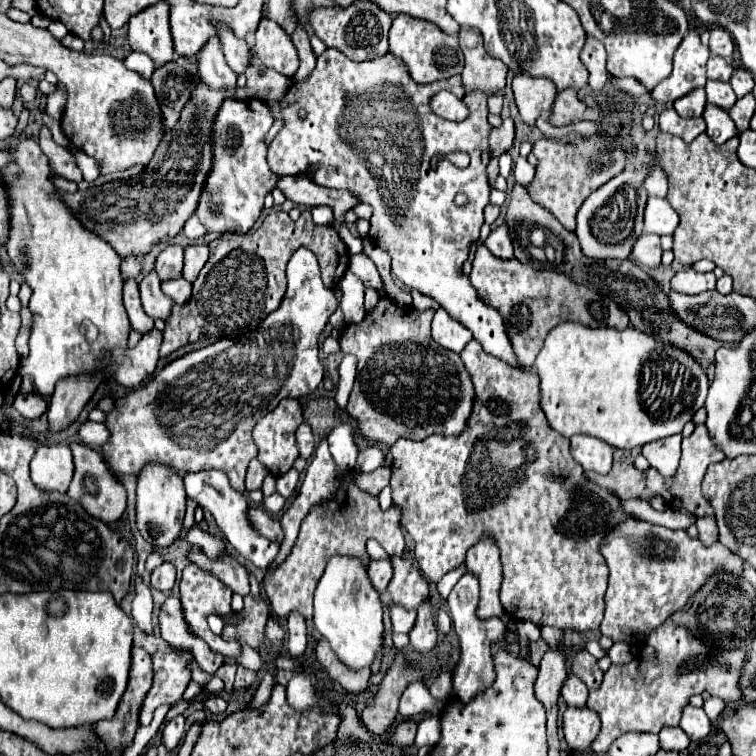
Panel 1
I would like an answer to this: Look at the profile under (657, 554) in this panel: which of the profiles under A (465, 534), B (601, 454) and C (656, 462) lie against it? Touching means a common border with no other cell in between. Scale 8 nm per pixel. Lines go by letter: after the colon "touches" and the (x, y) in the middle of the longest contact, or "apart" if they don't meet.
A: touches (606, 568)
B: apart
C: apart

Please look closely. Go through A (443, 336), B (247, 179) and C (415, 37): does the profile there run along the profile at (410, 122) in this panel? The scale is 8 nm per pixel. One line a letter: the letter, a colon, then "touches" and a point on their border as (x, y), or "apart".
A: touches (458, 321)
B: touches (268, 164)
C: touches (413, 78)

